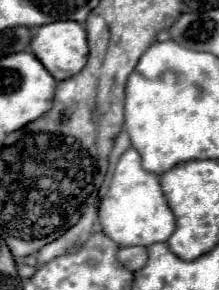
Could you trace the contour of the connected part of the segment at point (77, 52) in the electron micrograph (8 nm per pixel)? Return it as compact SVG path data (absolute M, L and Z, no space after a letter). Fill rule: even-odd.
M76 21L48 23L36 29L30 41L30 51L40 59L54 79L64 81L86 65L86 29Z

